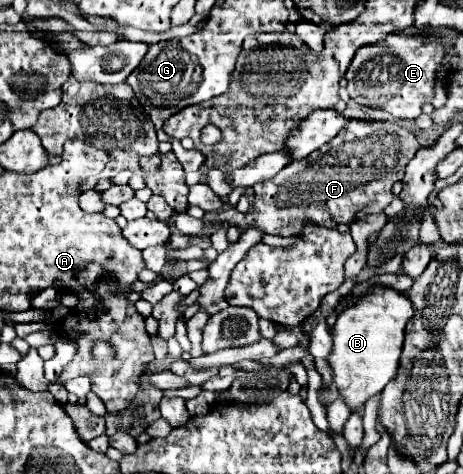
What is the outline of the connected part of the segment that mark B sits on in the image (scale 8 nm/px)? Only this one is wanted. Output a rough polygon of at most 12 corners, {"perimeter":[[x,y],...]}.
{"perimeter":[[372,285],[334,325],[352,411],[396,375],[412,301]]}

